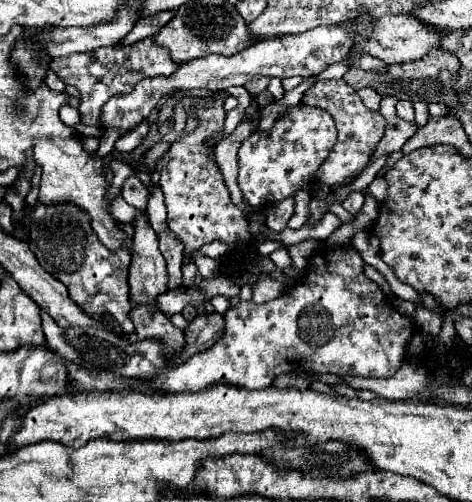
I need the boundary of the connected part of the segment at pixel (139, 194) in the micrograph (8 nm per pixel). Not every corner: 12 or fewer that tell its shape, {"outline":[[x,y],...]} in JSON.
{"outline":[[128,177],[122,199],[146,209],[146,185],[138,177]]}

